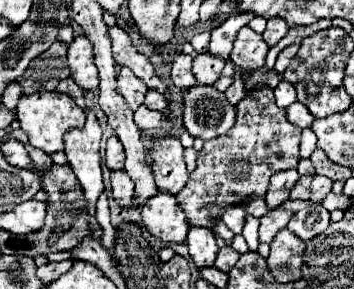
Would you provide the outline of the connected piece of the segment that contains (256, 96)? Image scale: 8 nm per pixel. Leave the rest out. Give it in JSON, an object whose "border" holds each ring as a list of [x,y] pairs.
{"border":[[[263,84],[249,90],[245,98],[237,102],[235,110],[237,120],[233,128],[225,136],[205,142],[197,158],[197,168],[177,194],[177,202],[185,210],[189,226],[213,228],[213,220],[221,218],[225,206],[239,204],[247,196],[265,196],[271,174],[295,168],[299,162],[301,128],[291,124],[285,108],[275,104],[273,88]]]}

